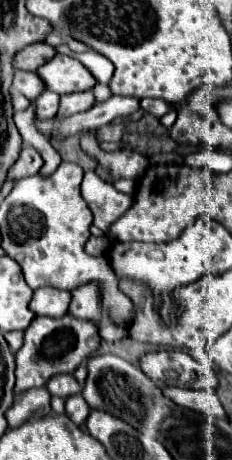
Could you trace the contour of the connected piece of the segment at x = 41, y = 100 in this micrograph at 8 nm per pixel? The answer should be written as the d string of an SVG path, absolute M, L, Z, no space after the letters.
M44 91L34 103L36 103L36 119L50 119L58 113L60 95L56 95L52 91Z

